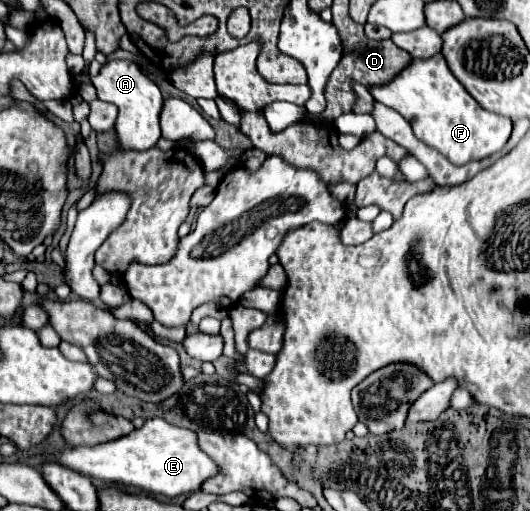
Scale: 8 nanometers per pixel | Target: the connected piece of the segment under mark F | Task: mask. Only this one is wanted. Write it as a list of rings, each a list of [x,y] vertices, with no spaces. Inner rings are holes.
[[[442,53],[428,59],[412,59],[390,83],[372,85],[368,91],[374,101],[398,111],[412,125],[412,131],[420,141],[438,149],[454,165],[490,157],[506,145],[512,131],[512,121],[508,117],[486,111],[476,103],[452,75]]]

